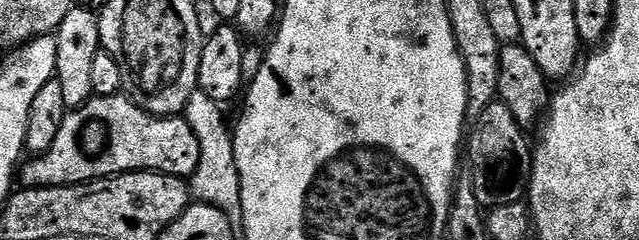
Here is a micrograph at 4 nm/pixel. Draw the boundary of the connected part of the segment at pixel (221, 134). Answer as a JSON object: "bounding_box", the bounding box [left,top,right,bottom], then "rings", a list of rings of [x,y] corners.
{"bounding_box":[183,90,242,224],"rings":[[[196,90],[187,101],[183,117],[198,138],[201,148],[199,166],[189,178],[189,190],[192,197],[206,205],[213,205],[233,224],[242,221],[240,174],[235,160],[234,137],[221,112],[222,107],[205,94]]]}

